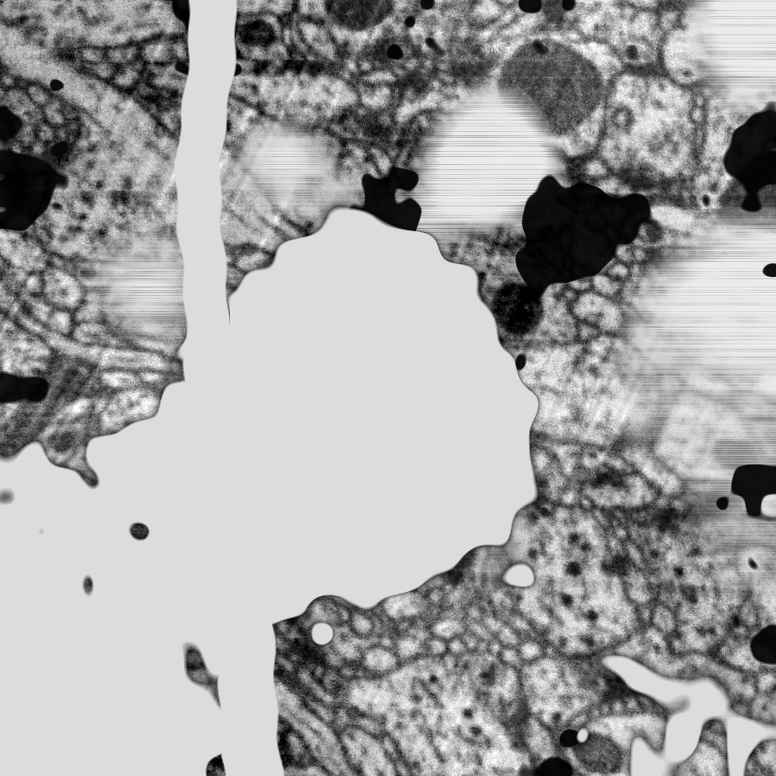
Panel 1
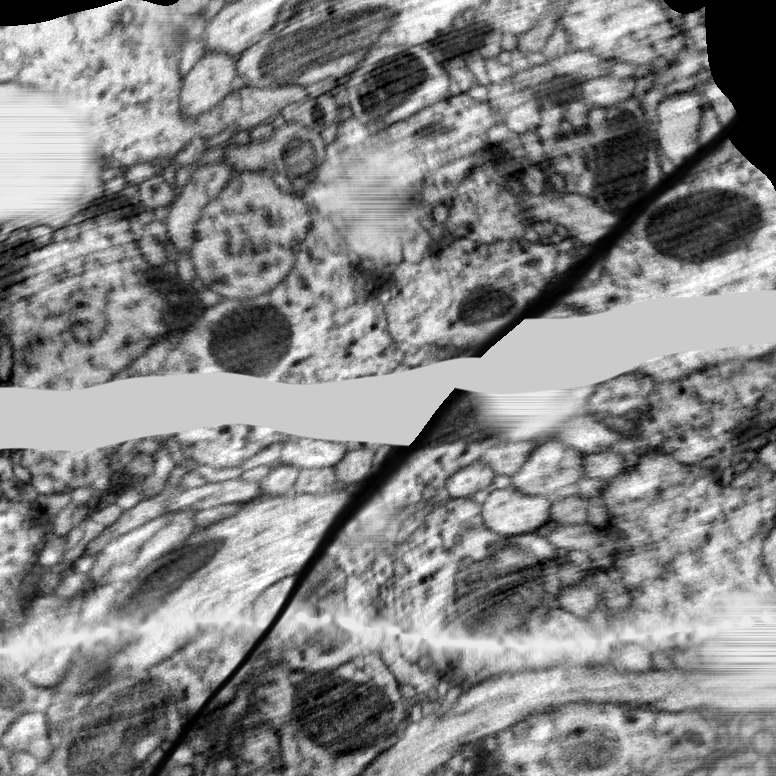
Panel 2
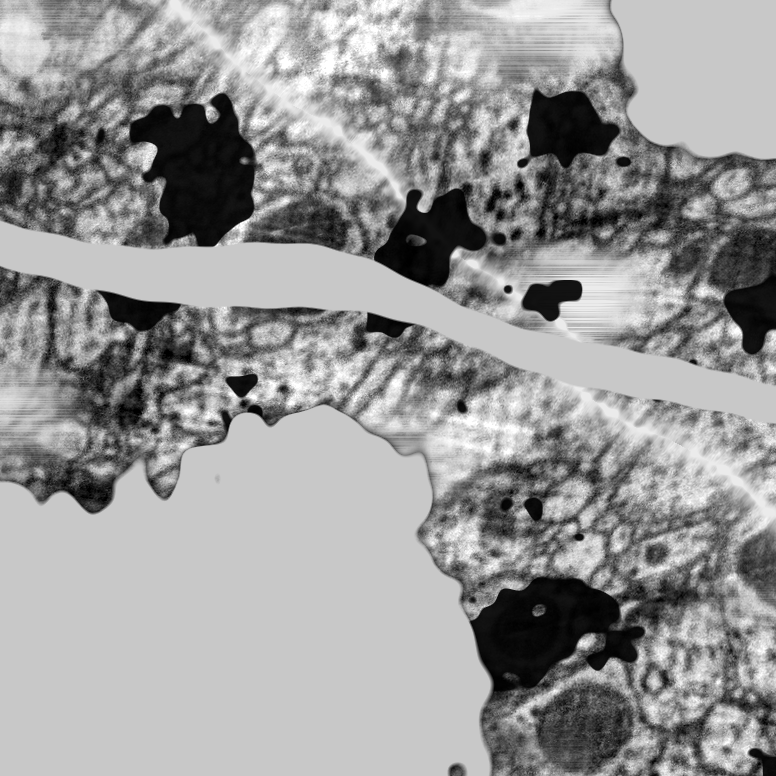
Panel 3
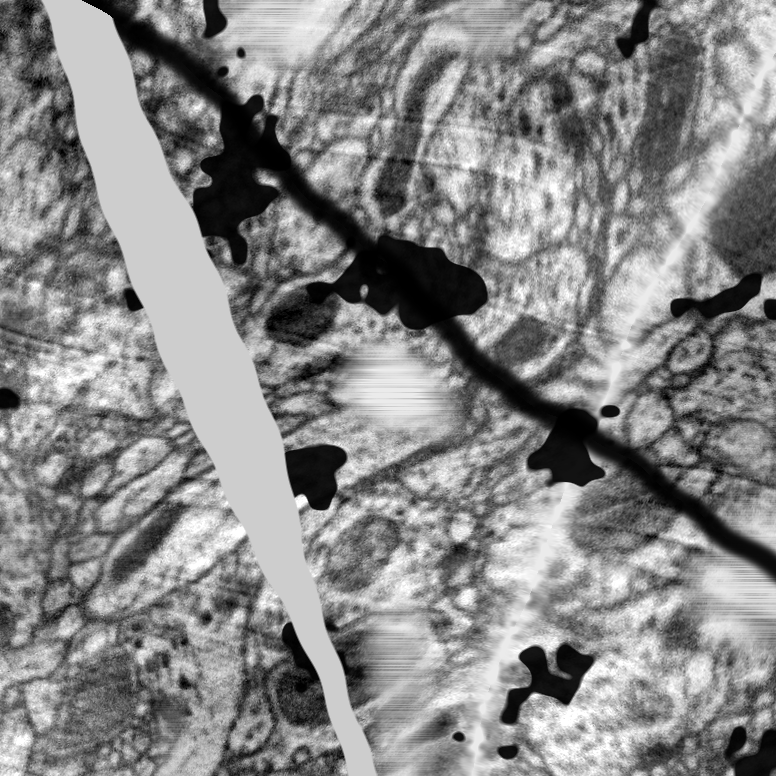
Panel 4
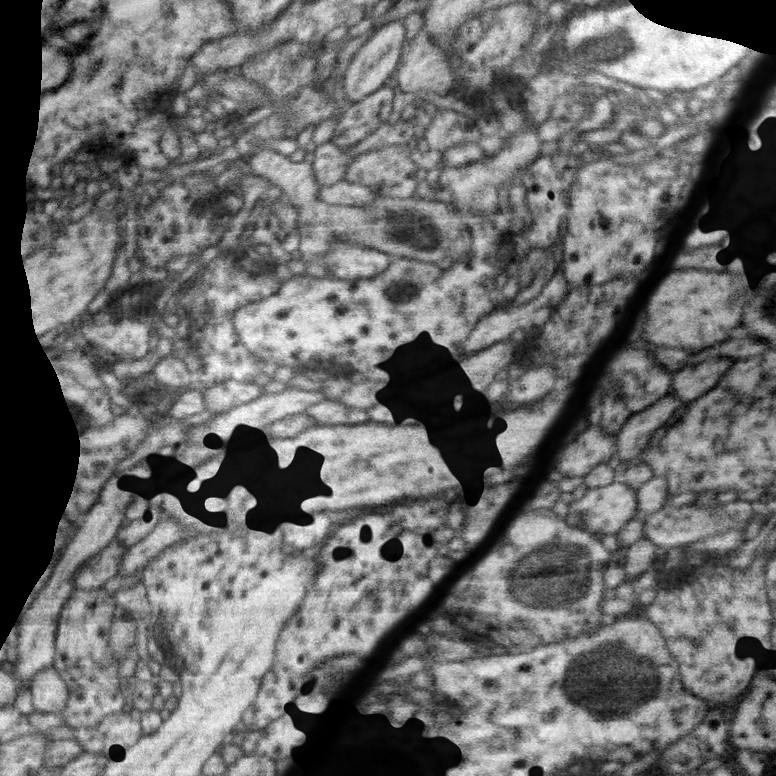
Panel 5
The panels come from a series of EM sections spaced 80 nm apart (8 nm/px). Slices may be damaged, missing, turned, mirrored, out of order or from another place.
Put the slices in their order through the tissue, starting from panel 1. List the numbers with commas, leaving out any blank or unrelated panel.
1, 3, 5, 4, 2

